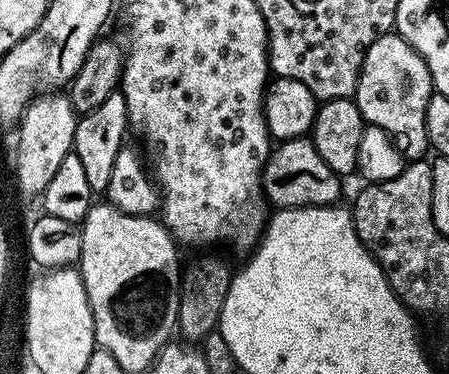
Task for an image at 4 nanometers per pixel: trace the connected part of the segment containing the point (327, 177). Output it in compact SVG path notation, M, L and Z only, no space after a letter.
M309 138L281 141L271 151L262 170L262 190L275 209L337 205L342 184L343 181L330 169L328 162L320 158L314 141Z

